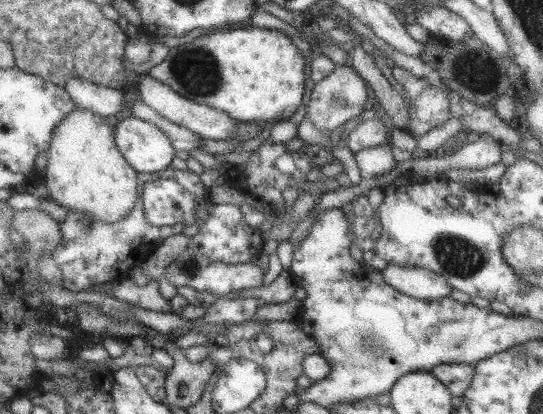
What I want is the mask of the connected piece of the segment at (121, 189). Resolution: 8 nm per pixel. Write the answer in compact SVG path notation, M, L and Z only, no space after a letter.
M76 107L52 134L45 186L58 205L115 223L128 215L139 197L138 172L128 165L113 139L114 128L101 114Z

